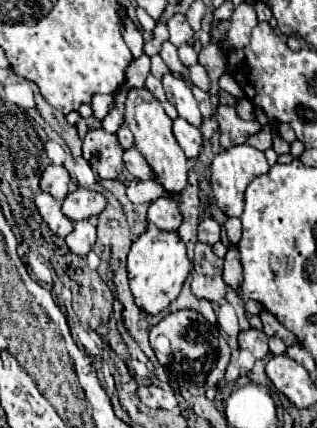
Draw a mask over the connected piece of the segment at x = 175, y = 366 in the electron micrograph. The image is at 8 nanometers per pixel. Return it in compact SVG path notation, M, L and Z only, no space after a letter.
M178 310L164 316L164 320L150 330L150 344L170 380L184 386L192 396L200 396L210 386L218 386L230 360L230 348L222 334L216 334L216 328L194 310Z

